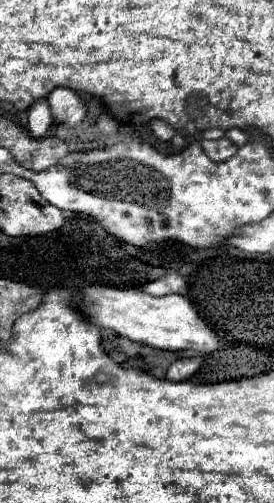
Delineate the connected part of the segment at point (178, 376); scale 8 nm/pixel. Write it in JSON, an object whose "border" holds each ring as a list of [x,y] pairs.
{"border":[[[184,357],[184,359],[178,359],[174,361],[170,367],[168,367],[168,373],[166,373],[166,379],[170,381],[184,381],[188,377],[192,377],[202,365],[202,357]]]}

